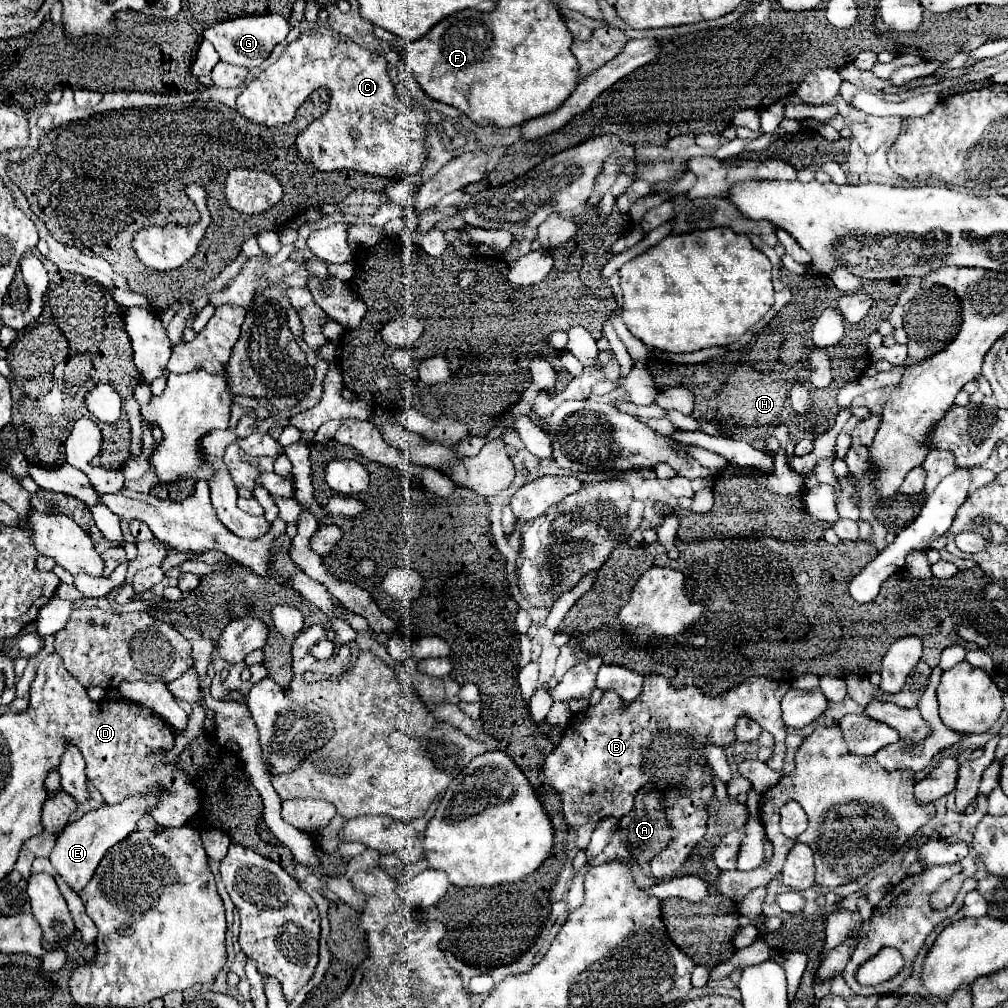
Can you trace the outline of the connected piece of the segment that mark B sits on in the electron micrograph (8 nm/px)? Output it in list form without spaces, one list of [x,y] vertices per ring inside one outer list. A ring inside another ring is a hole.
[[[651,674],[651,676],[645,676],[643,692],[635,702],[623,706],[623,702],[619,700],[615,692],[605,692],[603,700],[597,706],[589,706],[589,710],[575,714],[559,746],[547,756],[543,774],[547,782],[551,784],[551,788],[557,790],[561,796],[565,820],[575,830],[577,848],[581,850],[587,848],[589,838],[601,818],[607,818],[607,816],[623,818],[629,812],[629,806],[633,804],[635,794],[643,786],[651,786],[665,798],[663,814],[671,832],[671,842],[651,860],[651,874],[657,880],[675,878],[677,870],[685,864],[691,850],[697,846],[697,842],[703,838],[707,830],[709,802],[715,796],[713,770],[707,758],[703,756],[705,744],[709,742],[709,744],[727,748],[735,742],[735,724],[739,718],[747,716],[751,720],[759,720],[759,724],[775,736],[773,754],[766,764],[772,770],[779,772],[783,764],[783,756],[785,756],[785,744],[779,744],[779,742],[785,740],[787,732],[781,720],[781,712],[777,712],[777,708],[787,688],[789,684],[783,680],[767,680],[763,676],[757,676],[751,680],[745,680],[743,684],[739,684],[739,688],[731,688],[731,692],[723,692],[719,696],[707,696],[699,692],[699,688],[691,688],[691,686],[675,688],[673,684],[669,684],[665,676]]]

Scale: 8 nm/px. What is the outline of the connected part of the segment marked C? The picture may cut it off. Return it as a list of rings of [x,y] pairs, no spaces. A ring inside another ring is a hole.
[[[317,28],[313,32],[301,34],[295,42],[291,42],[275,64],[271,64],[255,80],[247,84],[247,88],[237,98],[237,112],[265,126],[289,124],[289,120],[297,116],[301,104],[317,88],[327,88],[331,92],[331,98],[329,98],[327,112],[321,118],[313,120],[309,128],[305,128],[295,140],[295,146],[303,160],[309,160],[311,164],[315,164],[315,168],[323,172],[345,168],[345,170],[355,170],[355,172],[365,172],[375,176],[387,176],[387,178],[411,176],[421,170],[425,158],[423,138],[425,138],[425,126],[429,122],[427,114],[411,112],[411,106],[397,98],[393,82],[387,76],[387,64],[383,56],[357,46],[347,36],[337,34],[329,28]],[[351,128],[355,128],[361,134],[361,138],[351,138]]]

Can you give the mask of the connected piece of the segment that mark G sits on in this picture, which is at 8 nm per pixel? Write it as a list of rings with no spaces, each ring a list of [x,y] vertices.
[[[265,14],[265,16],[239,16],[233,20],[217,22],[203,30],[203,38],[215,46],[215,50],[223,62],[245,66],[251,70],[251,68],[259,66],[279,42],[285,40],[287,32],[289,32],[289,24],[283,16]]]

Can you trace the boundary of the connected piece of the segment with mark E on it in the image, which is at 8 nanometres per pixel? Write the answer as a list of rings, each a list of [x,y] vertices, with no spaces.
[[[129,798],[123,800],[119,804],[113,806],[101,806],[97,810],[91,810],[87,814],[83,814],[79,820],[69,822],[63,832],[57,834],[55,838],[55,846],[51,848],[49,860],[53,864],[53,868],[57,870],[57,874],[75,890],[79,892],[81,888],[87,886],[87,882],[91,880],[97,864],[101,862],[101,858],[105,856],[105,852],[115,846],[117,842],[121,842],[123,838],[127,838],[133,830],[137,820],[143,816],[143,812],[147,812],[151,806],[155,804],[155,798]]]

